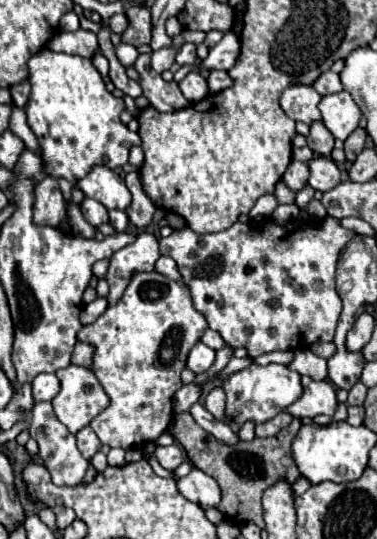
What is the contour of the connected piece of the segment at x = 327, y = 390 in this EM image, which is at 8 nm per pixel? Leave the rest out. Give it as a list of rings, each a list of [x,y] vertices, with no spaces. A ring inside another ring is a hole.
[[[303,376],[303,394],[299,400],[295,400],[295,404],[291,404],[287,408],[287,412],[295,418],[315,418],[319,414],[327,414],[333,416],[335,406],[337,406],[337,398],[335,398],[335,388],[331,386],[331,382],[327,380],[311,380],[309,376]]]

